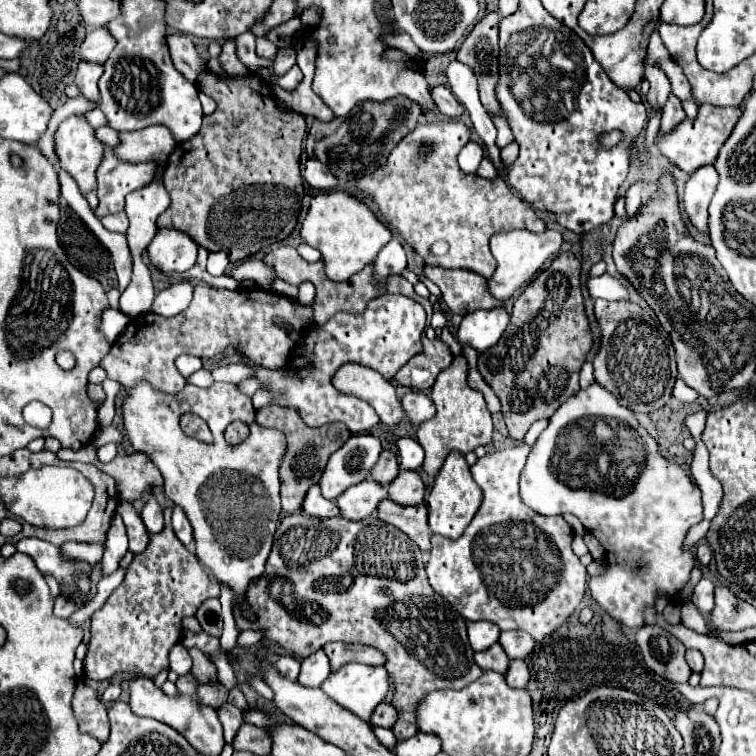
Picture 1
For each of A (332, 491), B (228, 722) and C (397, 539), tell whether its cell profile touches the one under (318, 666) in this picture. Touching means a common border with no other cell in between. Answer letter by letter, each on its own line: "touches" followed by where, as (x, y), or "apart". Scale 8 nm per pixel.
A: apart
B: apart
C: touches (311, 653)

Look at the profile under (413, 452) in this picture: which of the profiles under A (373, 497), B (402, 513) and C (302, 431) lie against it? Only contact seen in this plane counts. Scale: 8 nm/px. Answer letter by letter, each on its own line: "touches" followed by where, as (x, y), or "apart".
A: apart
B: apart
C: apart

